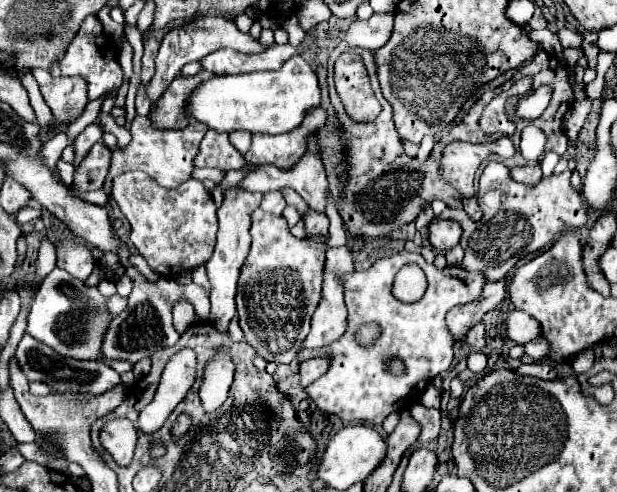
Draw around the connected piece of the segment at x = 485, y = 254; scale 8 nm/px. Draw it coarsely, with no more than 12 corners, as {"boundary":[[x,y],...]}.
{"boundary":[[504,163],[480,177],[480,221],[462,227],[462,269],[502,281],[526,255],[584,227],[570,171],[516,183]]}

